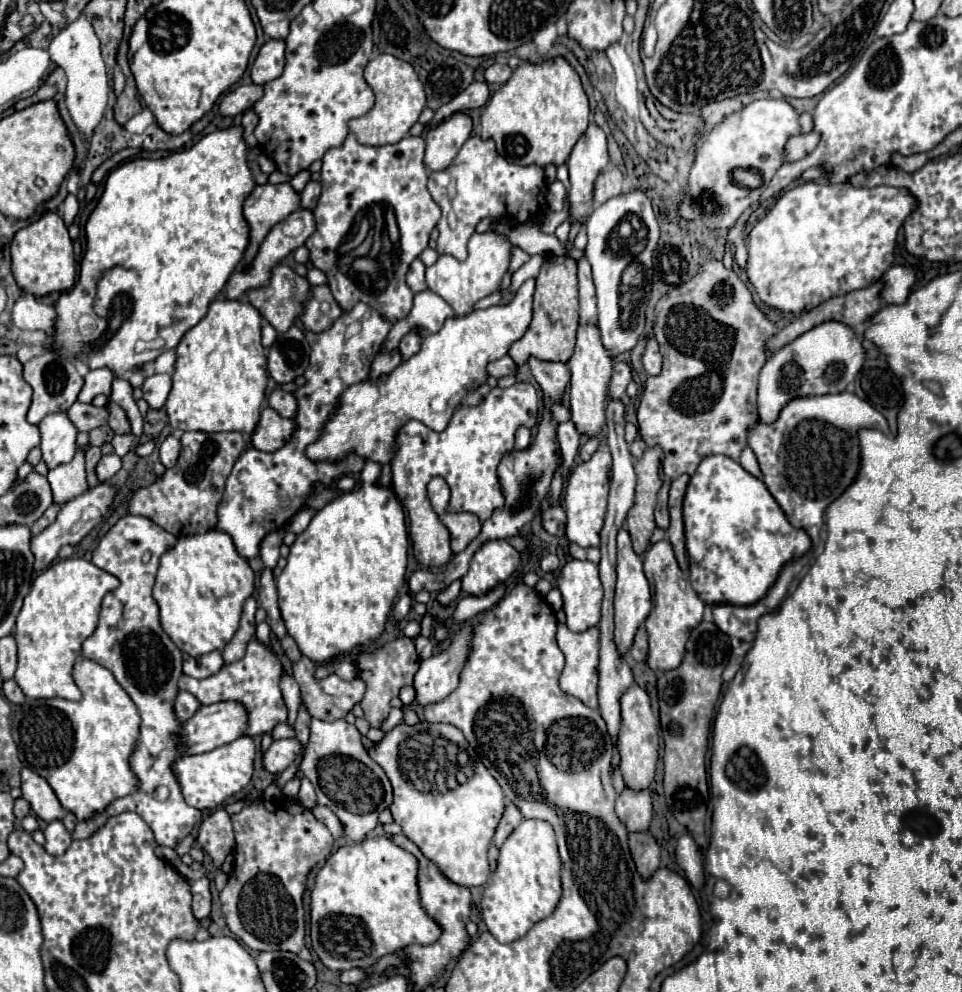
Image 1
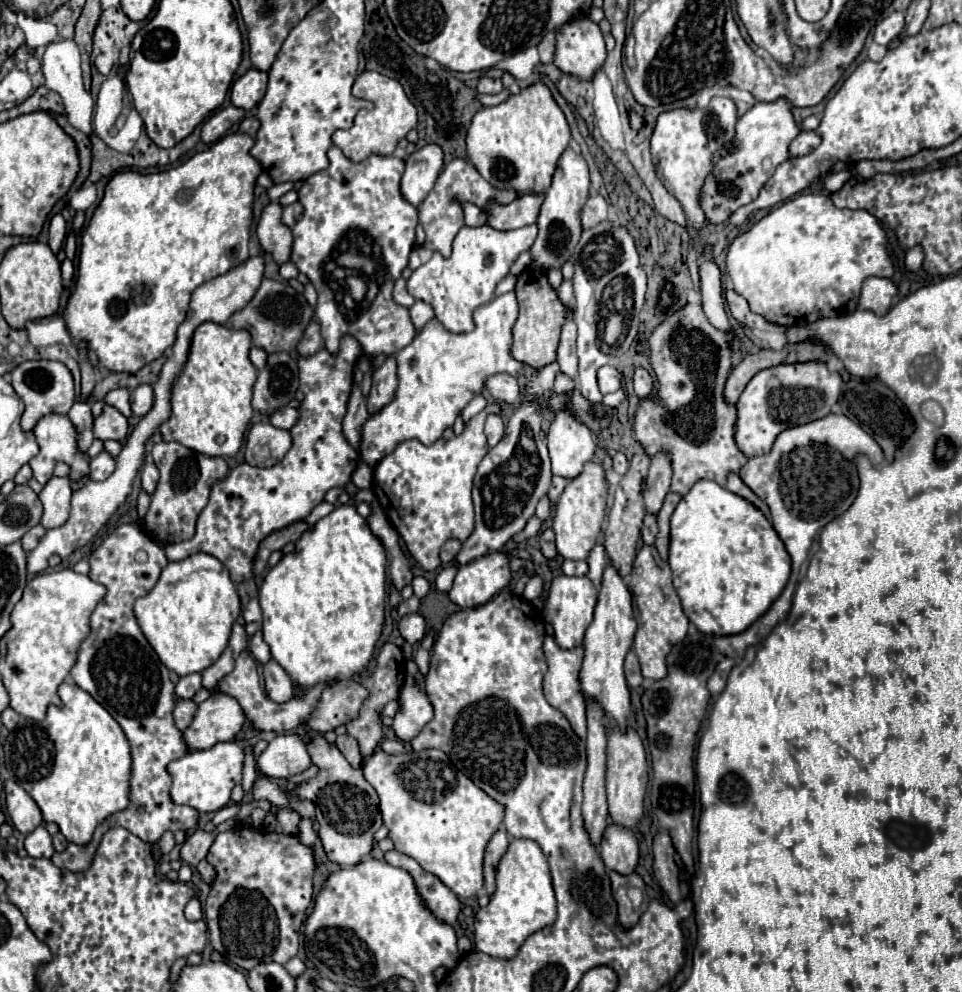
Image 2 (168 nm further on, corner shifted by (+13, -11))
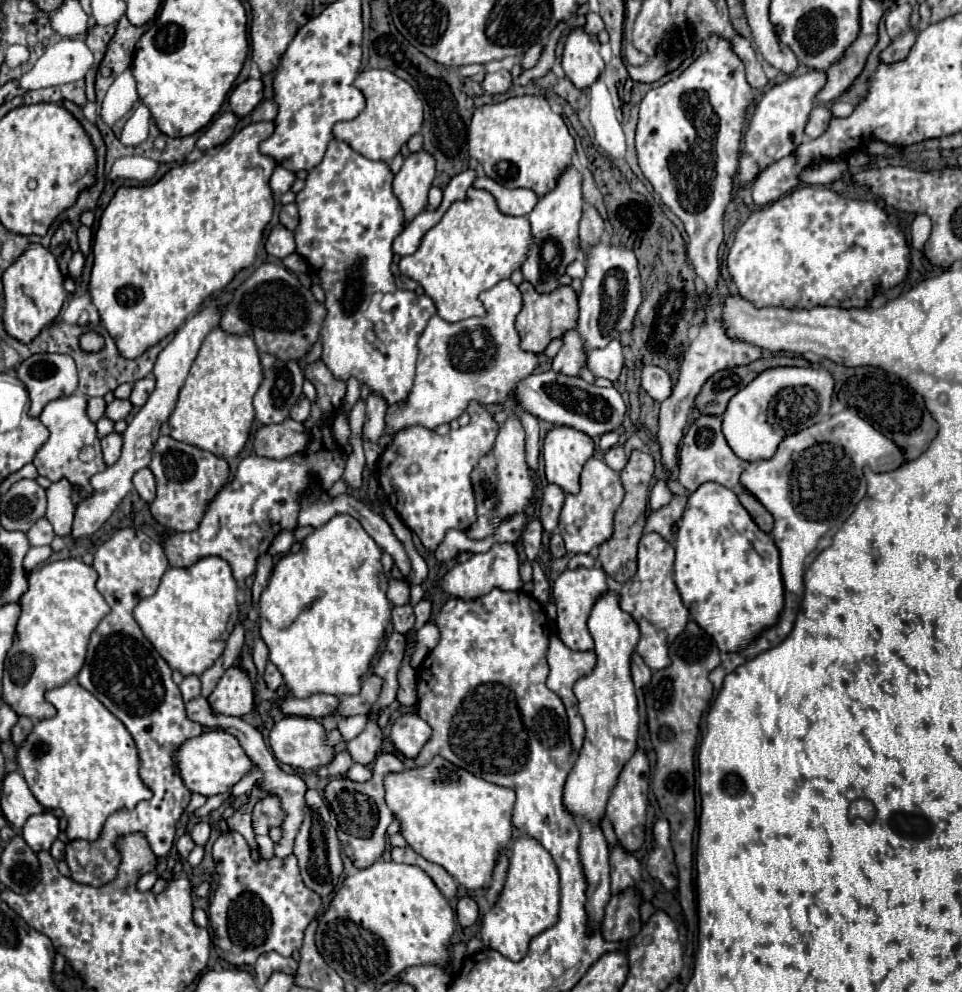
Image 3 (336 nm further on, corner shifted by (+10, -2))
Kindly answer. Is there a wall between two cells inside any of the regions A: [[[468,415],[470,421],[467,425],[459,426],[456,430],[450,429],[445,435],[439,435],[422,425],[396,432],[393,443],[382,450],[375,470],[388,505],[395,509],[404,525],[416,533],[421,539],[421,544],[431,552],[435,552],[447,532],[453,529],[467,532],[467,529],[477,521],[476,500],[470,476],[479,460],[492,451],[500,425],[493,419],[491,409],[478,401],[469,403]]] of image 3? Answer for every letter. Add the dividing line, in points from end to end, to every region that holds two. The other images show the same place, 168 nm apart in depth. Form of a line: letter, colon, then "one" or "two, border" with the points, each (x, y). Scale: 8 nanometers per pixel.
A: one

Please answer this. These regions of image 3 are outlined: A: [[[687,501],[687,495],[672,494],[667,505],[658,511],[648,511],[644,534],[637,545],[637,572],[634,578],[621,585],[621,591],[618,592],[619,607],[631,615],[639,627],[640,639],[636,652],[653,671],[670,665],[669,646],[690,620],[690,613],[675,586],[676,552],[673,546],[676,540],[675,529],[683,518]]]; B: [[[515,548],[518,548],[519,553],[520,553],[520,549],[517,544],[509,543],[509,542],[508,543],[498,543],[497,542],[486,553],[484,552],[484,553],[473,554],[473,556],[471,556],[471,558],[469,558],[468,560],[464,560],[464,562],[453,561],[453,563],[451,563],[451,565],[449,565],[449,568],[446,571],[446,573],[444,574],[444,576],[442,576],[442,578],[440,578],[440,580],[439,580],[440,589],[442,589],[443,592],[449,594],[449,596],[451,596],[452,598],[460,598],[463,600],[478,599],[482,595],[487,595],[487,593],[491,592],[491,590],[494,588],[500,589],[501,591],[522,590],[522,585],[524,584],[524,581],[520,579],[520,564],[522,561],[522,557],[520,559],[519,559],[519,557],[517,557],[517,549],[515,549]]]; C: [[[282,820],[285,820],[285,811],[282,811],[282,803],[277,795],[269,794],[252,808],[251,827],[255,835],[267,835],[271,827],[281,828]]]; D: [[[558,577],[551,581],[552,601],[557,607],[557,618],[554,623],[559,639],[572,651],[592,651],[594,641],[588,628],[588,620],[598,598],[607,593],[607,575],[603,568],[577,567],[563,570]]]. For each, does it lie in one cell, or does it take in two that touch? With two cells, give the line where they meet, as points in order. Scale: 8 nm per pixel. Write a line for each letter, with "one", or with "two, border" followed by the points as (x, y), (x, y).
A: two, border (644, 532), (654, 531), (672, 544)
B: one
C: one
D: one

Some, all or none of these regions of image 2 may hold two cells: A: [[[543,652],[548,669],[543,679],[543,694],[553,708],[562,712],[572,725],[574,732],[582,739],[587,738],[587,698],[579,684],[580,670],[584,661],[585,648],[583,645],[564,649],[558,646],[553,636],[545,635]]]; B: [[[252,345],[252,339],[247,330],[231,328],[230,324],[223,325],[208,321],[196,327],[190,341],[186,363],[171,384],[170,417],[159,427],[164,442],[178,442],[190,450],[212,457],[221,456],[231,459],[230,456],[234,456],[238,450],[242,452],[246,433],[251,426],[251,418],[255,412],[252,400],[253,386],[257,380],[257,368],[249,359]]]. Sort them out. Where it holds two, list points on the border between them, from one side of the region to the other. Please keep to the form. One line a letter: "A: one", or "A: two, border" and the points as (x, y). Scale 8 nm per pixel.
A: one
B: one

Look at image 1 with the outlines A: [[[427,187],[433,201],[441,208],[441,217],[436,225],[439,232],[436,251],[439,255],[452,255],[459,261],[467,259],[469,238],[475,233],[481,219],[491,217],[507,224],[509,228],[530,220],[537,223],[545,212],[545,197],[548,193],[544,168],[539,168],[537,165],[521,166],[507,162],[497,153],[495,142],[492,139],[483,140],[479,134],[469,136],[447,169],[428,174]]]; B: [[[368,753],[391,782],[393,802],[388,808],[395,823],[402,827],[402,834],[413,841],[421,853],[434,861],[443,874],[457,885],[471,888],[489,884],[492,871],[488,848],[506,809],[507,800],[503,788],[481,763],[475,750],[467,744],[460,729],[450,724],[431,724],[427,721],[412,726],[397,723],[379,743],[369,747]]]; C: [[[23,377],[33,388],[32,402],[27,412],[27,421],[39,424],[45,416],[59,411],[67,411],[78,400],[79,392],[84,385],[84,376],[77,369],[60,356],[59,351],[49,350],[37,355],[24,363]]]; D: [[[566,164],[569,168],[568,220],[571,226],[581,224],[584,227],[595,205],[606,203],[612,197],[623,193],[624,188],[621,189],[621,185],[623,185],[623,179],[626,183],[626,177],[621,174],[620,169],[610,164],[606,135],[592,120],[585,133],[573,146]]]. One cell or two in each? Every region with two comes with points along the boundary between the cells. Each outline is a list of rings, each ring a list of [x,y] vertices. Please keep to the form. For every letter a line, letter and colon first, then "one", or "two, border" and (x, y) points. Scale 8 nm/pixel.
A: one
B: one
C: one
D: two, border (610, 164), (594, 180), (593, 201), (595, 204)

